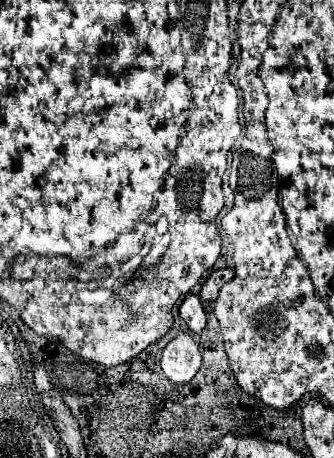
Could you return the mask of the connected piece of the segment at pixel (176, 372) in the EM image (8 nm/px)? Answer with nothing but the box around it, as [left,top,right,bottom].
[161,332,201,384]

